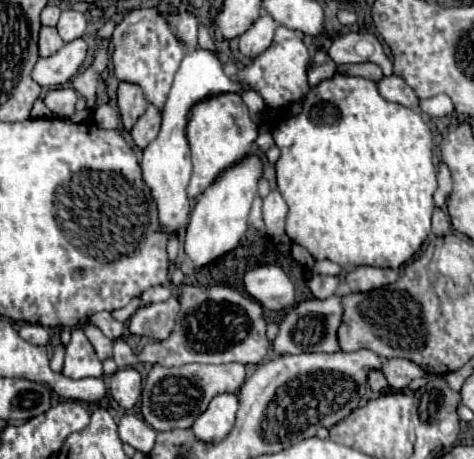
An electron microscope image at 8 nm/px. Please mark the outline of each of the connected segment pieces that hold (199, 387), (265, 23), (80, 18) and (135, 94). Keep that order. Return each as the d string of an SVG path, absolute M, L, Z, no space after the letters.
M223 363L223 365L181 365L181 367L163 367L163 365L153 365L153 369L147 375L145 387L143 387L143 397L141 397L141 413L145 421L155 429L155 431L171 431L171 429L185 429L195 423L195 419L207 409L209 401L219 395L219 393L237 393L241 385L245 383L247 369L243 363Z
M263 13L257 19L257 23L253 23L253 27L239 37L239 51L249 59L257 57L261 51L265 51L273 43L275 29L277 29L277 21L271 15Z
M65 9L61 13L61 19L57 23L57 31L63 41L79 39L85 33L85 29L87 29L87 19L83 13L73 11L73 9Z
M119 83L117 103L119 103L119 113L125 129L131 129L139 119L139 115L143 115L149 105L145 103L145 93L135 83Z

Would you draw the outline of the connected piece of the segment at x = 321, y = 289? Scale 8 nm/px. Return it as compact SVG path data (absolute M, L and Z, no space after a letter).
M313 275L309 279L309 289L317 299L327 299L335 293L337 285L339 285L339 277L323 277L323 275Z

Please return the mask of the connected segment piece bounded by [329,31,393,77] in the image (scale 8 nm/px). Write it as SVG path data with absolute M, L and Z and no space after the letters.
M349 31L335 39L329 47L329 57L337 65L347 65L347 63L375 63L383 69L385 77L393 73L393 63L385 55L383 45L373 33L357 33Z

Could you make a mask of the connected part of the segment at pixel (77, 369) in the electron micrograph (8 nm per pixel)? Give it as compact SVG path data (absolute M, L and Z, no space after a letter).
M73 329L71 343L67 345L65 353L65 365L63 375L71 379L83 379L83 377L103 377L103 365L99 357L95 355L93 345L85 337L83 329Z

